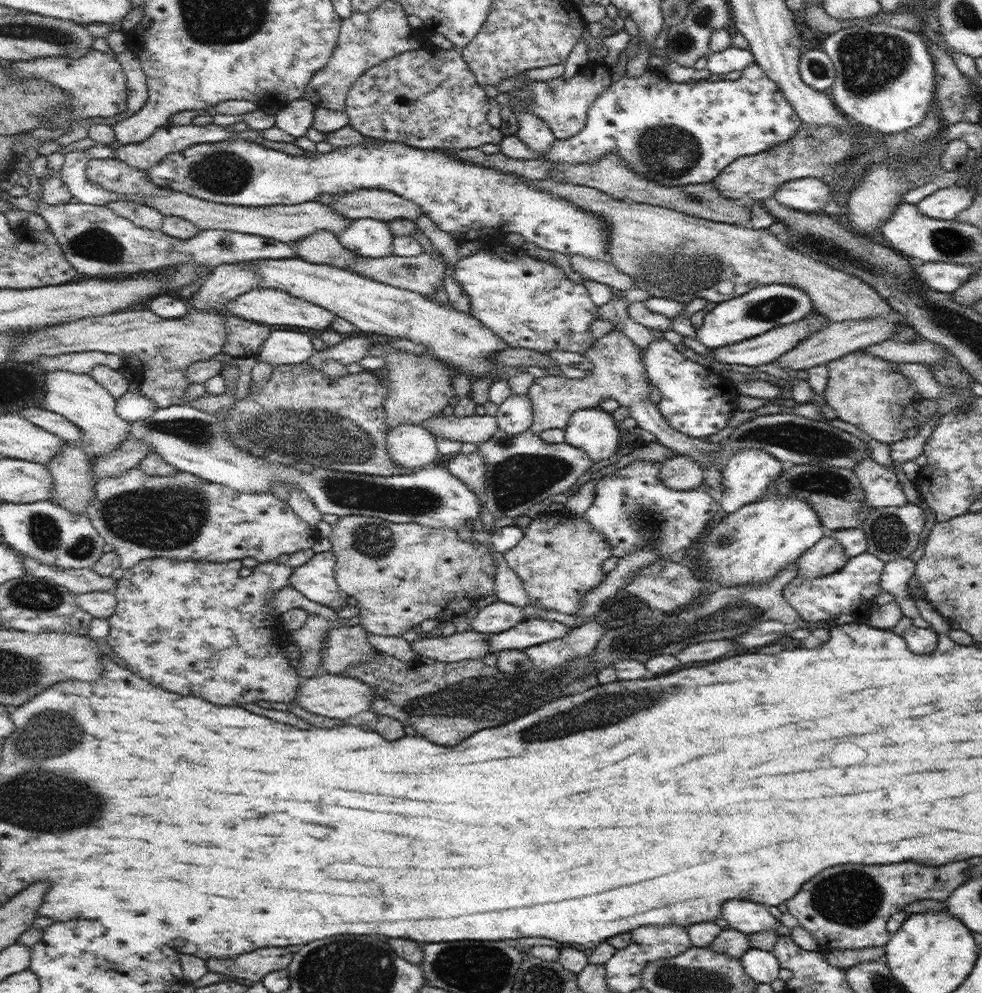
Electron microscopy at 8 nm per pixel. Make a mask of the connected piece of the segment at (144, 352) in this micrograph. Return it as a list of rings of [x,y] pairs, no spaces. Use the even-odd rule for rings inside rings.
[[[139,308],[131,312],[121,312],[113,316],[99,316],[99,318],[83,318],[63,326],[51,326],[39,332],[29,334],[23,342],[15,348],[11,360],[31,362],[39,360],[41,356],[61,356],[71,352],[109,352],[119,354],[125,358],[127,366],[133,368],[135,382],[139,384],[139,392],[153,398],[161,408],[181,406],[189,380],[185,370],[199,360],[209,360],[223,352],[225,346],[225,322],[221,312],[195,312],[189,310],[183,318],[159,318],[149,308]]]

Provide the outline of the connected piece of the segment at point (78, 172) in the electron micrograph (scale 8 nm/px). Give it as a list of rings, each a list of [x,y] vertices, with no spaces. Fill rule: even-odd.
[[[73,150],[65,158],[65,166],[61,170],[61,180],[69,186],[73,198],[77,198],[83,204],[93,204],[93,206],[107,206],[111,202],[127,200],[119,194],[113,194],[109,190],[103,190],[95,186],[95,182],[89,180],[89,162],[93,158],[89,156],[87,150]]]

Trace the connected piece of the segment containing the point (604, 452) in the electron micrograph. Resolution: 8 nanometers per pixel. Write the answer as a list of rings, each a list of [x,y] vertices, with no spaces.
[[[581,408],[569,418],[565,428],[565,444],[583,450],[595,464],[613,456],[619,448],[617,422],[601,408]]]

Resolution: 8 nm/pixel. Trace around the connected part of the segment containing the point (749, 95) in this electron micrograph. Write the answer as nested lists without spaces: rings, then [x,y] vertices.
[[[749,64],[737,80],[699,80],[697,84],[669,82],[663,72],[647,70],[639,78],[615,80],[589,106],[583,130],[567,140],[555,140],[547,156],[537,156],[515,134],[503,136],[499,152],[513,160],[569,162],[573,166],[617,152],[633,174],[655,180],[659,186],[681,188],[713,182],[731,162],[791,140],[799,126],[801,120],[779,86],[757,64]]]

